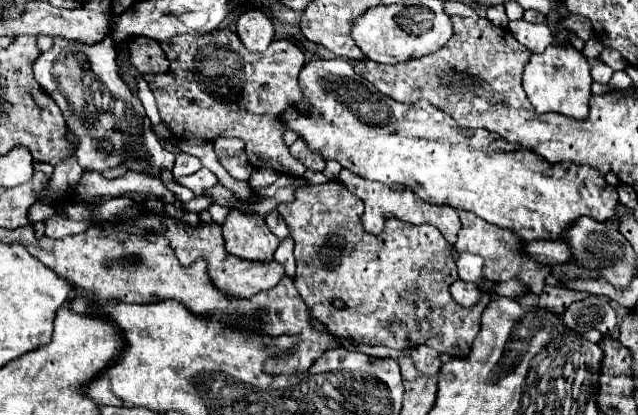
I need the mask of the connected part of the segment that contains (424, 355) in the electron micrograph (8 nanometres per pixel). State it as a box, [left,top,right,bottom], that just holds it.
[410,347,440,375]

